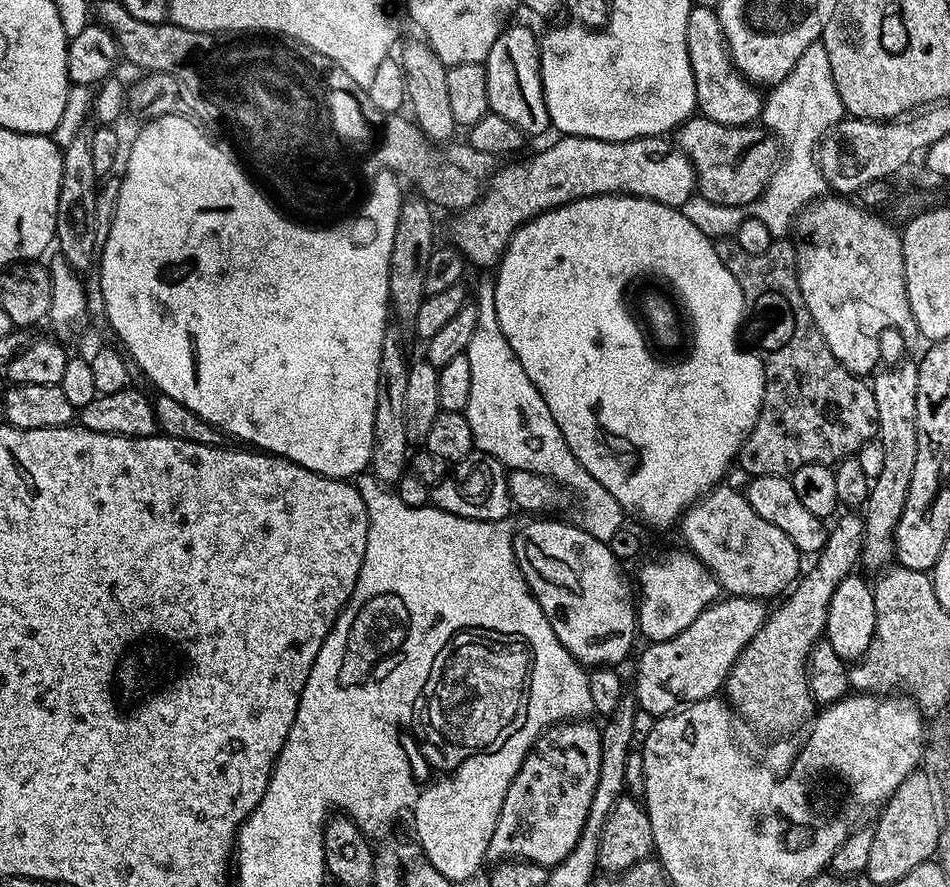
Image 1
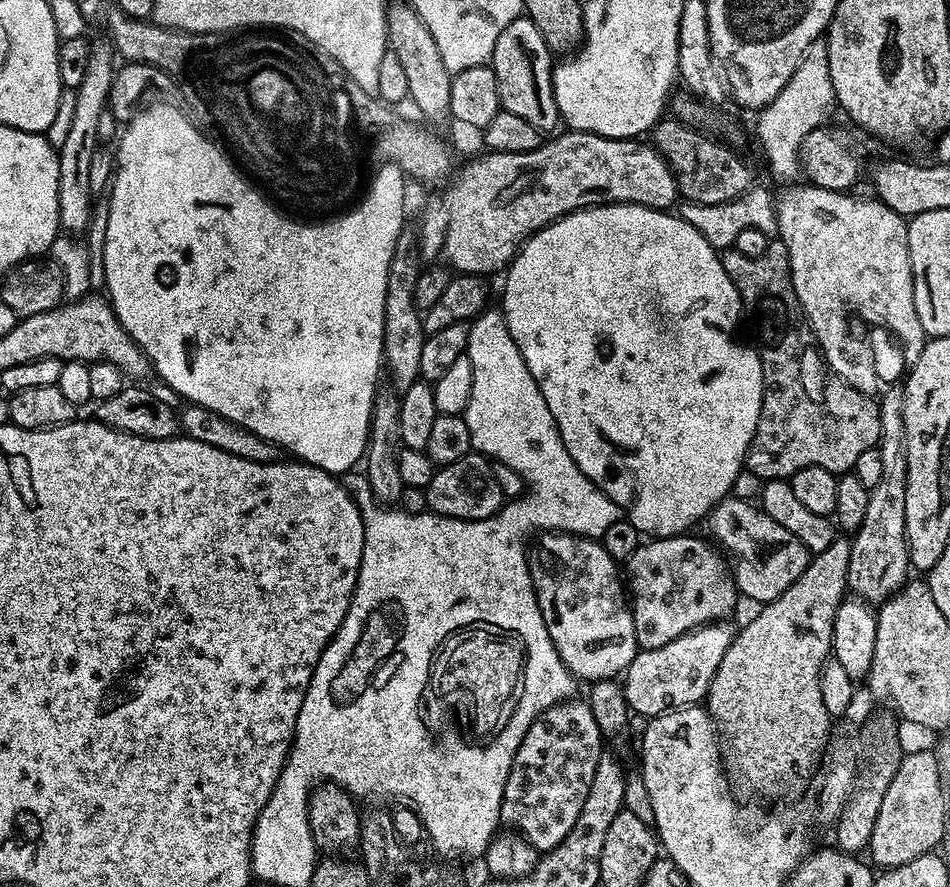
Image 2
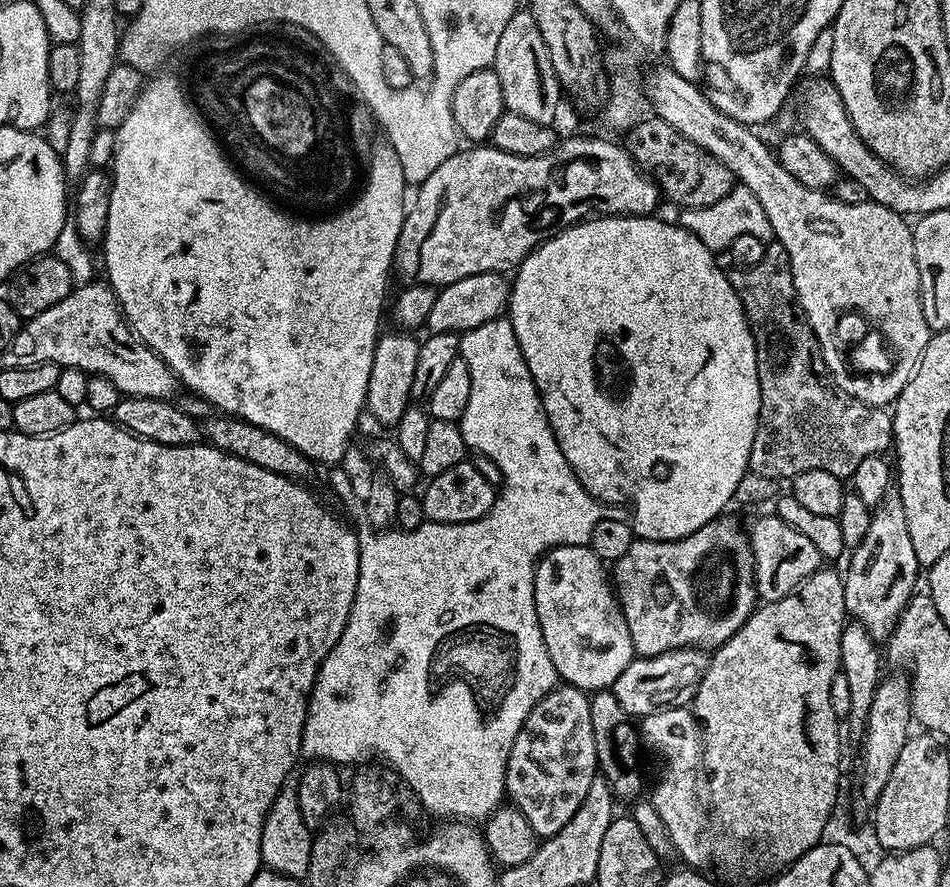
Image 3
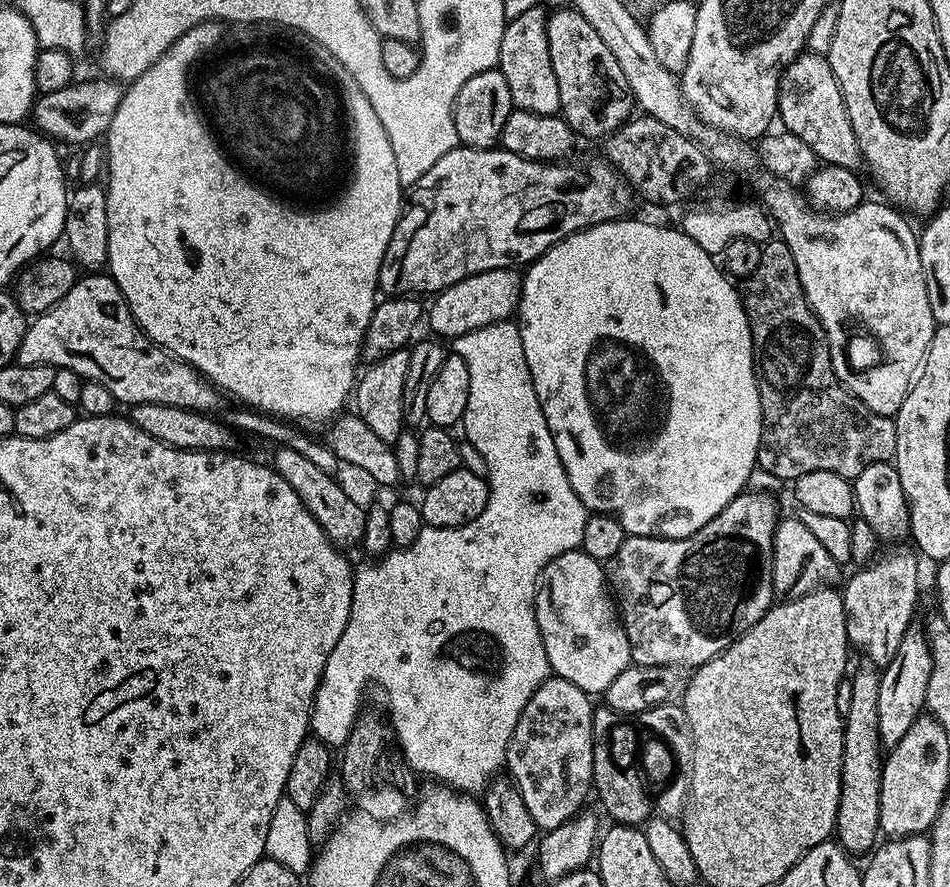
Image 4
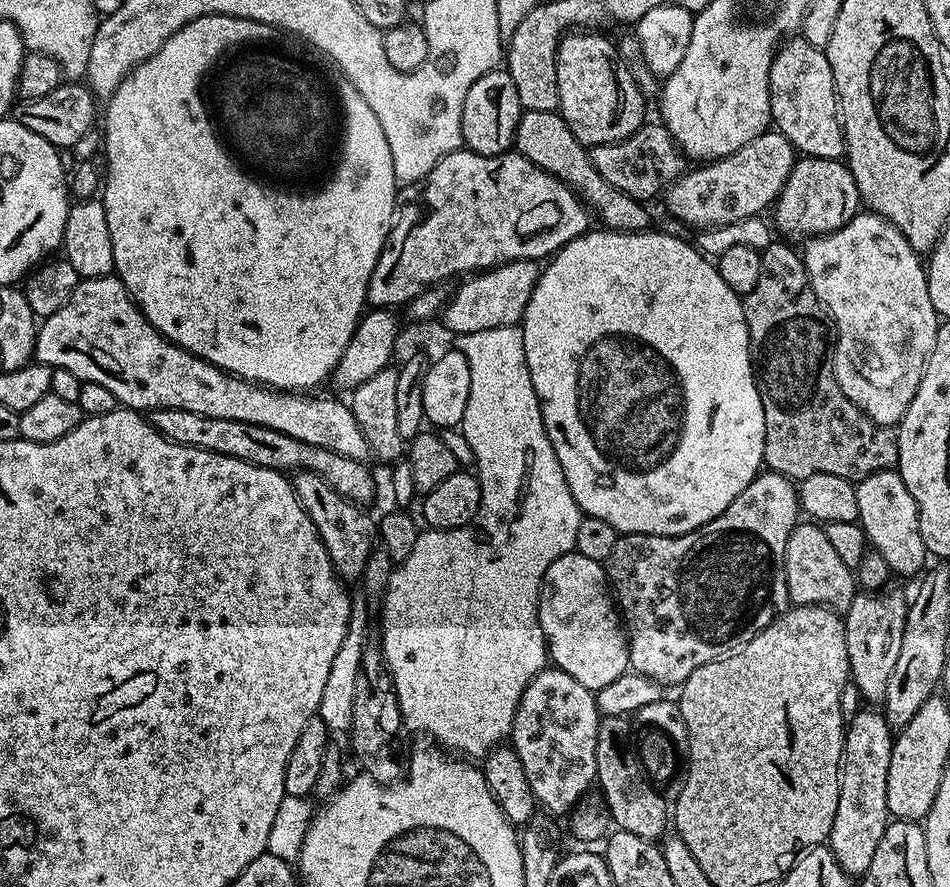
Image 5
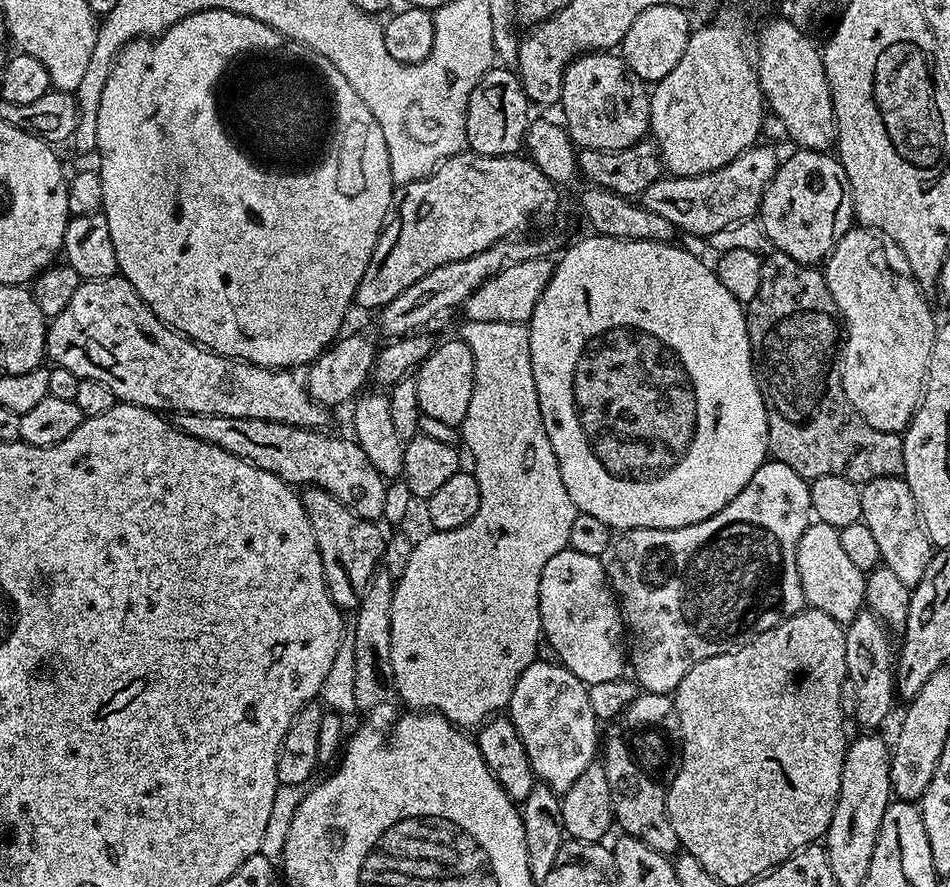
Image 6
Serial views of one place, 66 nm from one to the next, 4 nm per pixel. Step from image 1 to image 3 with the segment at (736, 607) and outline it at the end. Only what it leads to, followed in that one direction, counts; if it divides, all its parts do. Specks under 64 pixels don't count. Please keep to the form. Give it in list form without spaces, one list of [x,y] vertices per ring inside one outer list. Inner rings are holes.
[[[679,648],[657,656],[636,656],[630,666],[618,674],[610,690],[614,698],[618,698],[622,710],[633,718],[649,716],[662,708],[682,708],[691,705],[696,697],[709,659],[709,653],[698,648]]]

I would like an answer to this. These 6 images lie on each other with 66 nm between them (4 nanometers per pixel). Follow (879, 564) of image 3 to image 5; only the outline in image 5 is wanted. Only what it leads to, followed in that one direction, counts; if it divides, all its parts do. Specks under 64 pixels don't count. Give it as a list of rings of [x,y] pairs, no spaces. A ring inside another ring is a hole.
[[[860,590],[843,613],[846,634],[846,654],[851,683],[856,685],[861,697],[869,705],[879,705],[886,698],[886,685],[898,653],[902,651],[902,634],[908,617],[909,601],[900,592],[889,590]]]

